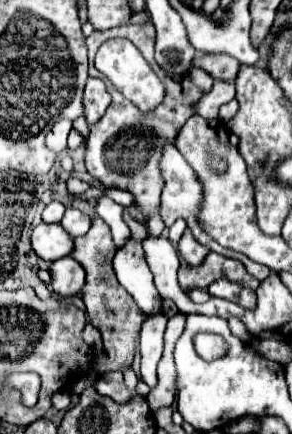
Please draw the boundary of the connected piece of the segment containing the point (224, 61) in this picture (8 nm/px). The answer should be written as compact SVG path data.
M197 55L193 61L193 67L205 69L213 79L235 81L241 63L229 55L205 55L205 57Z

